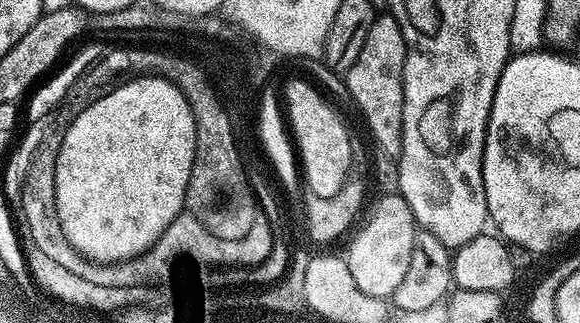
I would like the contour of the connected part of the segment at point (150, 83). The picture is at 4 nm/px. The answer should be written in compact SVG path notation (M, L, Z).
M139 77L102 95L65 129L58 151L56 203L61 231L81 257L110 265L125 262L155 244L171 221L185 212L184 196L194 167L196 128L190 105L178 87L161 77Z

